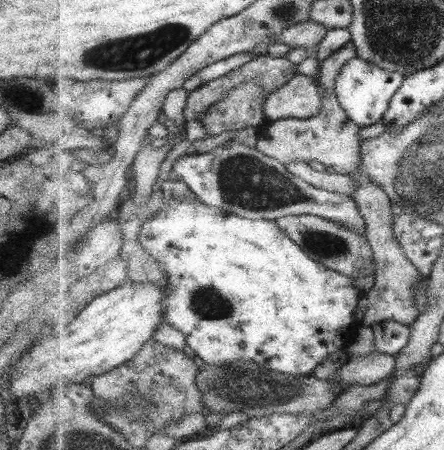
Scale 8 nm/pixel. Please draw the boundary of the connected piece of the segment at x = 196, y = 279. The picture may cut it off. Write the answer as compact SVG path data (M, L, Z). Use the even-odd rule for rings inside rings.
M176 199L146 223L142 229L142 246L160 262L160 266L168 274L168 280L165 282L170 285L168 285L168 297L164 301L165 323L172 324L177 330L183 331L188 338L191 353L213 366L229 366L238 360L252 360L265 368L285 374L314 375L314 370L328 357L345 357L348 344L356 338L356 334L362 327L357 320L358 309L360 309L360 301L366 297L367 293L359 290L353 277L332 270L318 259L312 258L277 220L242 217L220 207L210 206L198 199Z

